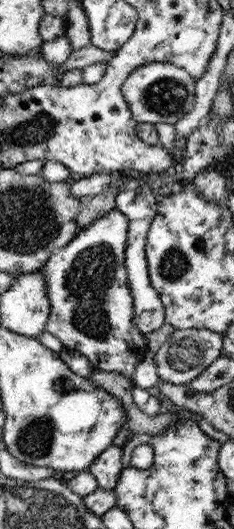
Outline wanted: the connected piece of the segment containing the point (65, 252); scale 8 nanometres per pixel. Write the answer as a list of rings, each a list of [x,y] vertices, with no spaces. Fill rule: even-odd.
[[[113,208],[77,230],[72,240],[55,250],[40,270],[43,270],[44,289],[50,304],[45,330],[60,340],[64,348],[80,352],[86,357],[90,366],[98,368],[99,371],[124,374],[132,381],[134,366],[147,353],[147,348],[144,334],[132,324],[133,302],[123,264],[127,230],[126,216],[120,210]]]

